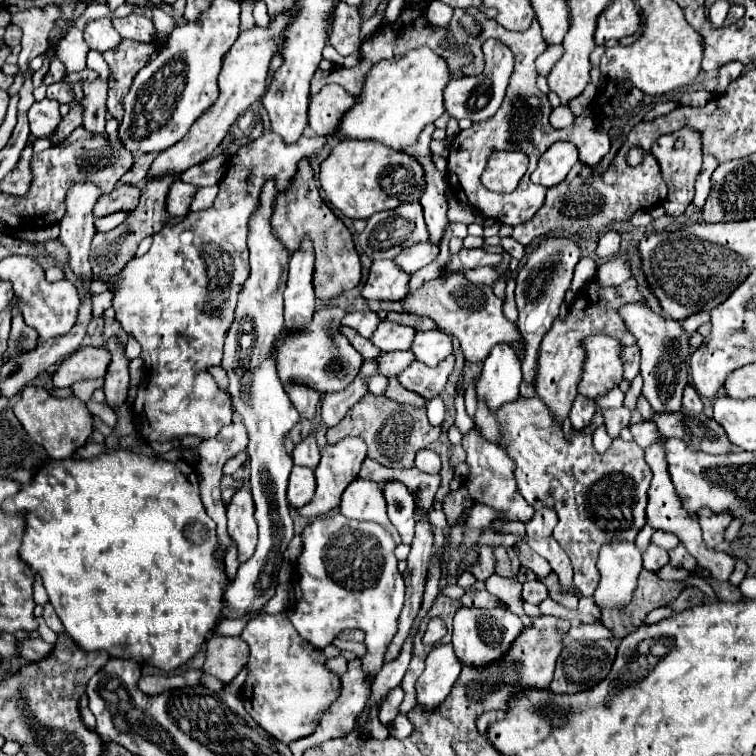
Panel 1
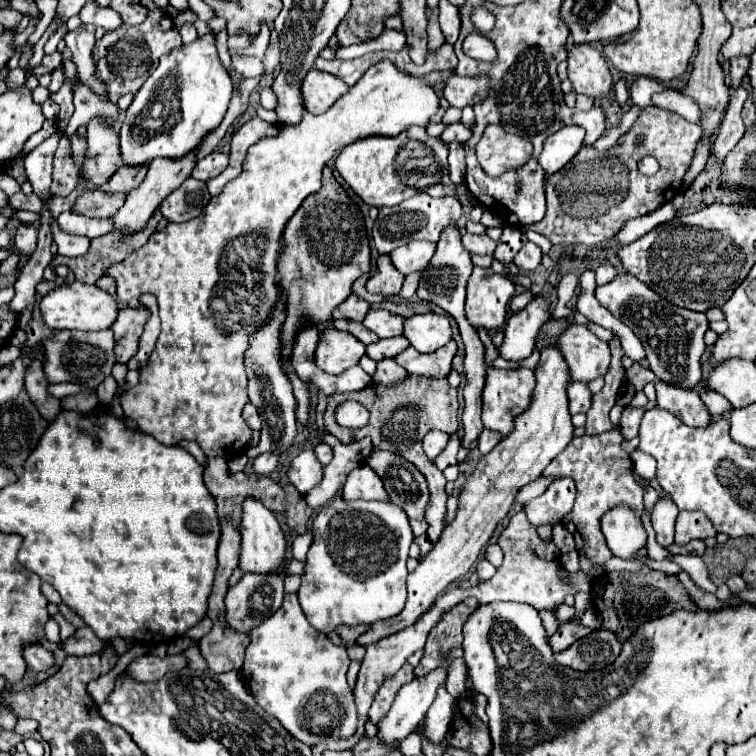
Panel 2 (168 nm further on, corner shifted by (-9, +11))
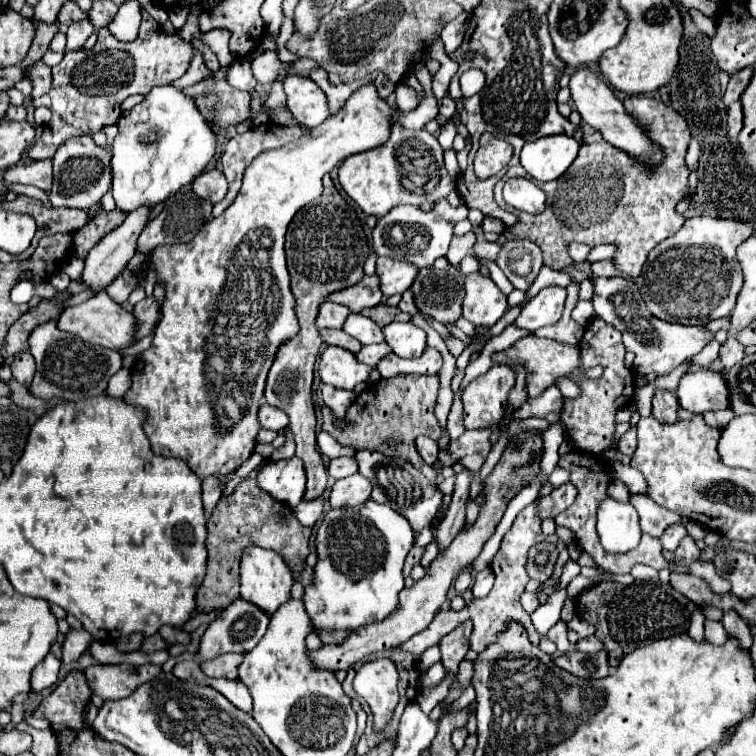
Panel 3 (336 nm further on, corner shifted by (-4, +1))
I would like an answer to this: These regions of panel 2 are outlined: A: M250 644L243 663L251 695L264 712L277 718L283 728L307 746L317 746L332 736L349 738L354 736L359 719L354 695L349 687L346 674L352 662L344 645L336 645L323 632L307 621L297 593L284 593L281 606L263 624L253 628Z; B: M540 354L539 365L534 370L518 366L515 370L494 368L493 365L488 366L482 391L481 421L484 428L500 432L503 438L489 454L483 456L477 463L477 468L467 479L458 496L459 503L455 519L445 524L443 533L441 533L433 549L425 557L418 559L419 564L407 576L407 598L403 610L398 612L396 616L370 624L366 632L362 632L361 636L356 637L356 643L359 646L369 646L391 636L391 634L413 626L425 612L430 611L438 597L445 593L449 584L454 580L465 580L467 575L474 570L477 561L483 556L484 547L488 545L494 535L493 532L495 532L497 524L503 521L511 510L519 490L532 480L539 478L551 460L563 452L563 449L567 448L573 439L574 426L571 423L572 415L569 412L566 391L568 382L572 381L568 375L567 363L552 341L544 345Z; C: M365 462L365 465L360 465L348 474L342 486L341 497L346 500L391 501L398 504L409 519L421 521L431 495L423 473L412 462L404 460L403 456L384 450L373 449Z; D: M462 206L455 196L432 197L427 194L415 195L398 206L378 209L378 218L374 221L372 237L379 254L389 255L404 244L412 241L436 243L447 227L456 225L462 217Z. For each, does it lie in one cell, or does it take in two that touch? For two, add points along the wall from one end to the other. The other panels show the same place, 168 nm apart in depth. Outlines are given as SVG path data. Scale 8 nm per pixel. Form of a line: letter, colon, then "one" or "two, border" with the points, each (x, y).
A: one
B: two, border (533, 370), (534, 387), (531, 390), (530, 401), (512, 422), (511, 431), (503, 437)
C: two, border (366, 463), (382, 481), (384, 490), (390, 500)
D: one

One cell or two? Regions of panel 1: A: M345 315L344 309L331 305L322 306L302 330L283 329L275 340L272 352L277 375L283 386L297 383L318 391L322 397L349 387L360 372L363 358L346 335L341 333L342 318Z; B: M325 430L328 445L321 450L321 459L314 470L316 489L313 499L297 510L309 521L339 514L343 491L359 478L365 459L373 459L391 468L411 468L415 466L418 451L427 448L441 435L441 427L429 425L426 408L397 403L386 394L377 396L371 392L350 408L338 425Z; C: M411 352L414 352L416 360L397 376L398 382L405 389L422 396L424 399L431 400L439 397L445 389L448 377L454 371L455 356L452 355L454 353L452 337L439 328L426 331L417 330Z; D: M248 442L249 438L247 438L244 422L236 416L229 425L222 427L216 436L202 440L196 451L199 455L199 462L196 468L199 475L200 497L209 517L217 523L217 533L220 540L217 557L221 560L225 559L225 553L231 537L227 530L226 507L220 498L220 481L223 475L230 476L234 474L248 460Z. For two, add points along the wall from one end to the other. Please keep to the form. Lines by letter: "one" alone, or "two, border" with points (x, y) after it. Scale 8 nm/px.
A: one
B: two, border (328, 444), (335, 442), (343, 436), (358, 436), (365, 442), (367, 457)
C: two, border (451, 355), (446, 356), (433, 366), (416, 360)
D: two, border (246, 450), (240, 450), (221, 467), (223, 474)

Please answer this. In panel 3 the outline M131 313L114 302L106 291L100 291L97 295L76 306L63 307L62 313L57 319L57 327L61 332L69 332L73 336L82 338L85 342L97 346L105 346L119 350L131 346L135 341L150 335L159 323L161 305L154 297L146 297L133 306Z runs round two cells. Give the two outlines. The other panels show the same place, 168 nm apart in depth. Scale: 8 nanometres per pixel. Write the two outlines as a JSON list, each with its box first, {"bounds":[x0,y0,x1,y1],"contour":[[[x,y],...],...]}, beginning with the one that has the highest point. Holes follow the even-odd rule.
[{"bounds":[57,290,137,351],"contour":[[[103,290],[81,304],[68,306],[68,308],[63,307],[62,313],[57,319],[57,327],[61,332],[69,332],[90,344],[105,346],[105,348],[118,351],[131,346],[135,342],[137,320],[134,319],[134,316],[128,310],[114,302]]]},{"bounds":[131,297,161,341],"contour":[[[146,297],[133,308],[131,314],[137,320],[134,338],[135,341],[139,341],[142,337],[150,335],[150,332],[155,329],[155,325],[159,323],[161,305],[154,297]]]}]

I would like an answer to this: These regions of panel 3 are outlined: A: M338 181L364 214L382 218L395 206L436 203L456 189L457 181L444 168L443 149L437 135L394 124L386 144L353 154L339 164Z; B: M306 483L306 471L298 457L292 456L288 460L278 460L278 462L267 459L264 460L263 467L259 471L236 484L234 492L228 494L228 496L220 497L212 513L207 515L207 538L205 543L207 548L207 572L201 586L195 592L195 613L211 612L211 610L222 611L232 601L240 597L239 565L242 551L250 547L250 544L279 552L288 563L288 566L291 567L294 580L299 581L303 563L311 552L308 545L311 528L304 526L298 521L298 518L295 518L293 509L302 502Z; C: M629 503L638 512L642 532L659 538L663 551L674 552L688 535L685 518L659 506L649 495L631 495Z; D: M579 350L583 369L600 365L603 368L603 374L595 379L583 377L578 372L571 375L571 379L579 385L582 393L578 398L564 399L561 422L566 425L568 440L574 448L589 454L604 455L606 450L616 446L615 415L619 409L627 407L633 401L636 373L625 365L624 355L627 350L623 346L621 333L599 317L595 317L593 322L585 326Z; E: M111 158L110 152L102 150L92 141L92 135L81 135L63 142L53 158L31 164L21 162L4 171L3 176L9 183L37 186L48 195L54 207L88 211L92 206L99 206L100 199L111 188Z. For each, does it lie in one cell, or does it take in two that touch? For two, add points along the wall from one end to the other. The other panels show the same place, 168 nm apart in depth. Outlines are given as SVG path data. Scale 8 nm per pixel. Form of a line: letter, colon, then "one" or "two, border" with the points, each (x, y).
A: one
B: two, border (255, 473), (256, 482), (260, 487), (271, 496), (276, 497), (293, 508)
C: two, border (684, 524), (670, 524), (659, 539)
D: one
E: two, border (51, 158), (52, 181), (50, 183), (49, 195)

